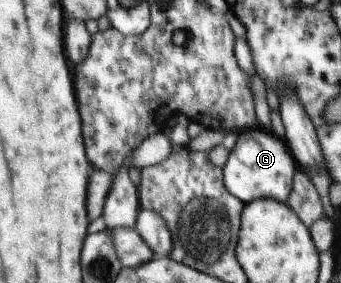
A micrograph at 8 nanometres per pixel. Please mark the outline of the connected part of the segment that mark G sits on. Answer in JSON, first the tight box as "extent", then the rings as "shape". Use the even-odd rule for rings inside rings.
{"extent":[221,126,296,204],"shape":[[[256,126],[237,133],[233,148],[221,168],[223,187],[242,204],[255,198],[273,198],[285,203],[290,192],[296,164],[287,145],[271,131]]]}

